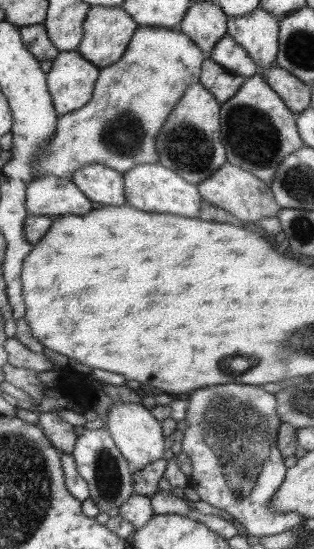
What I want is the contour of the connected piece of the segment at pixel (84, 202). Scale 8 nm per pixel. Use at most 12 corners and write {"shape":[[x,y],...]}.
{"shape":[[39,175],[27,215],[84,215],[94,203],[68,177]]}

